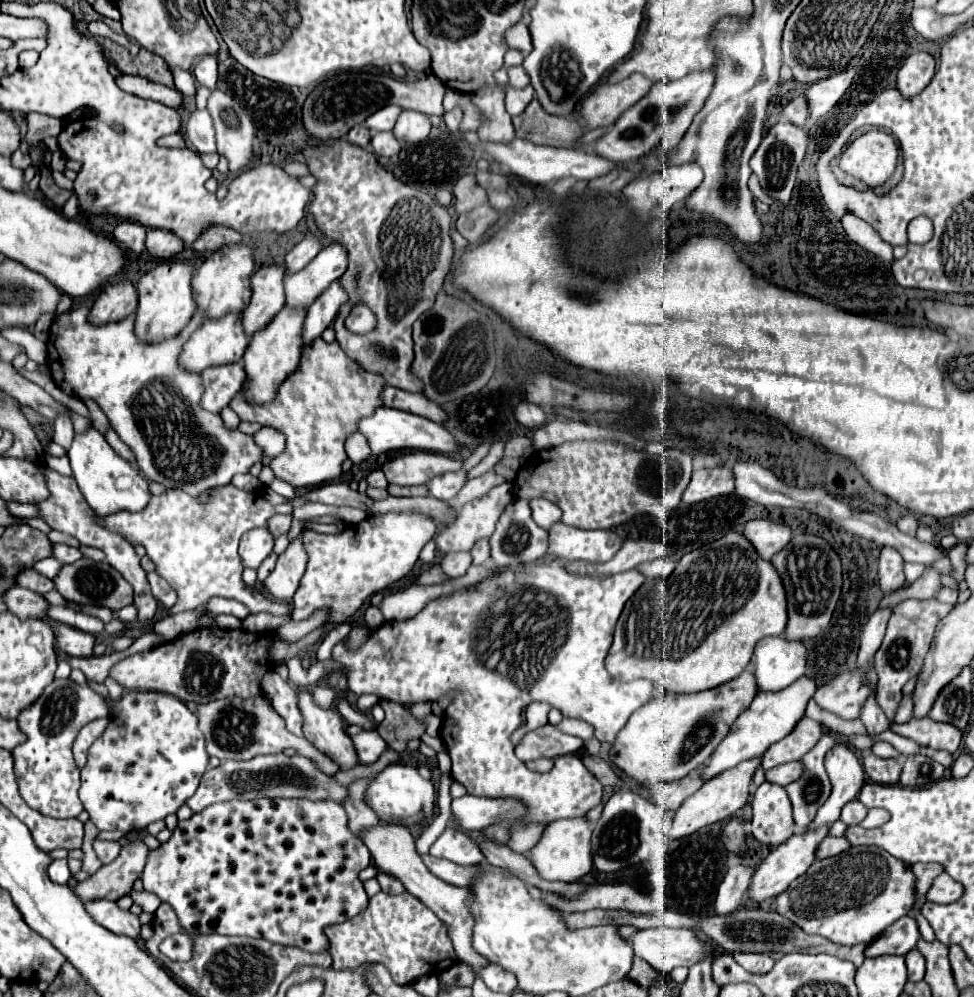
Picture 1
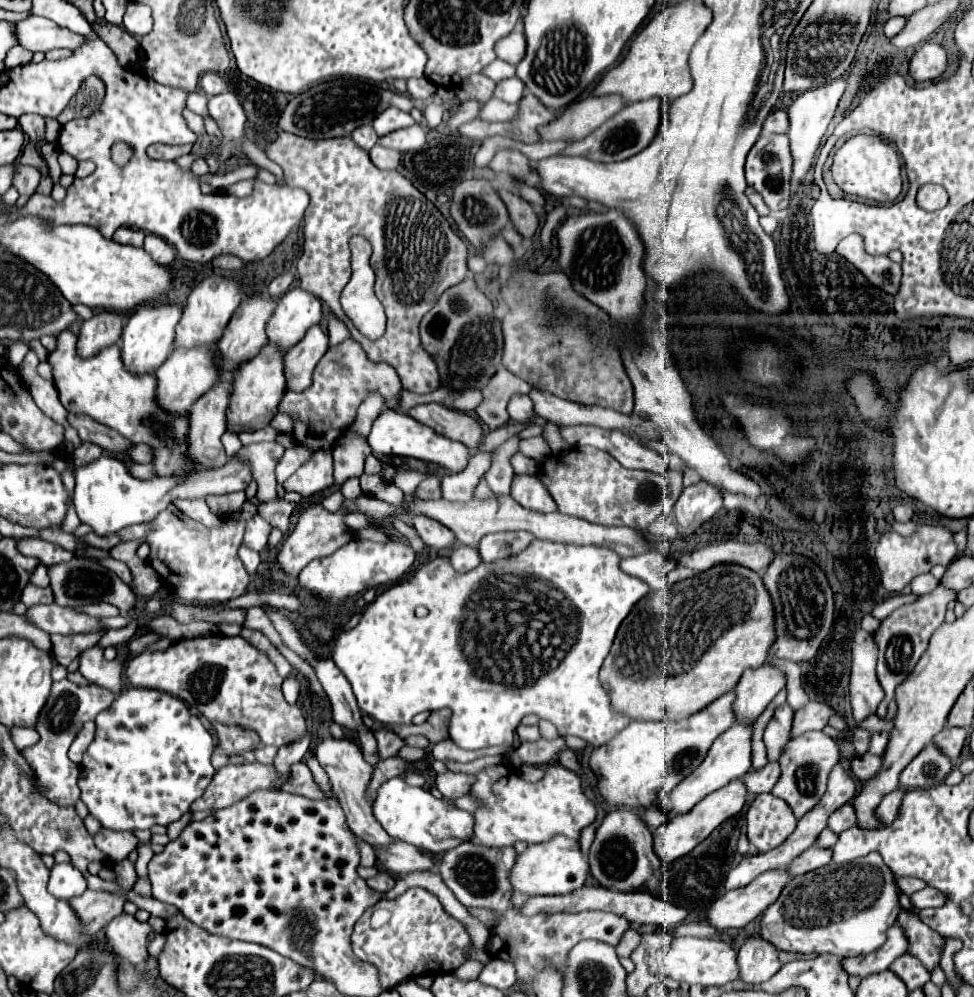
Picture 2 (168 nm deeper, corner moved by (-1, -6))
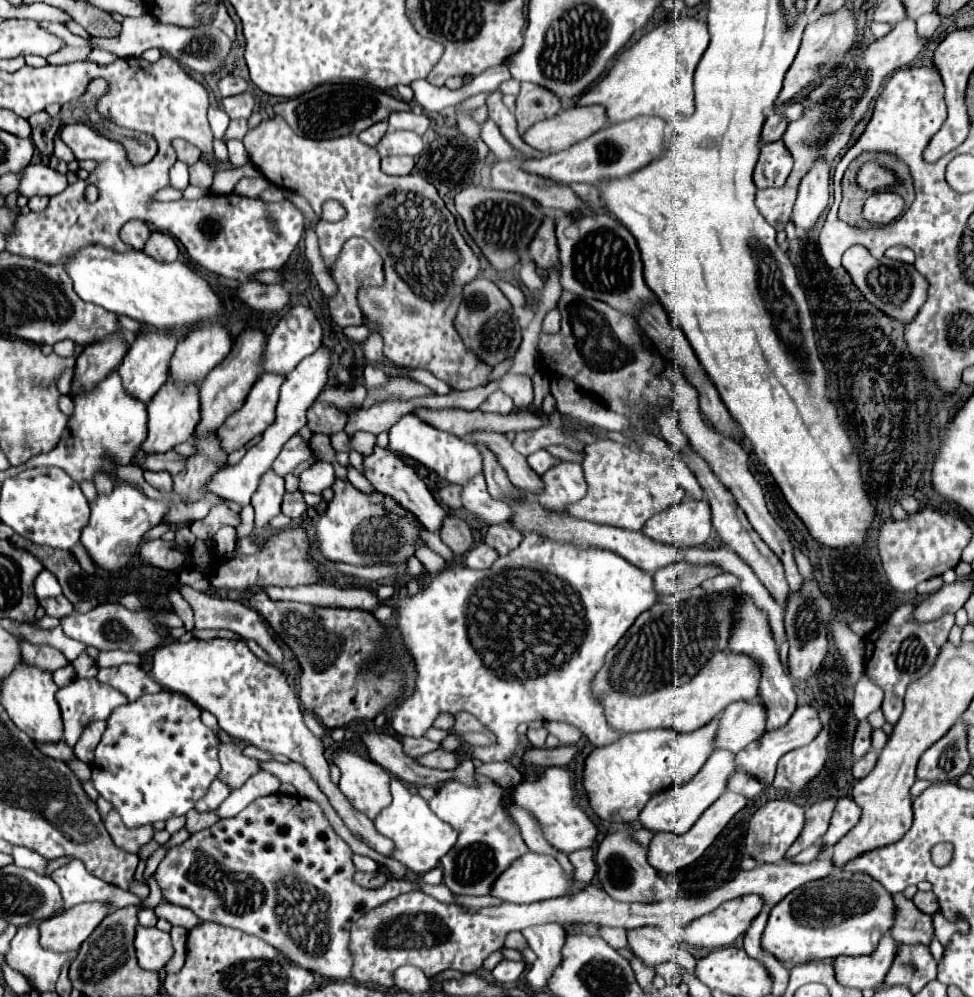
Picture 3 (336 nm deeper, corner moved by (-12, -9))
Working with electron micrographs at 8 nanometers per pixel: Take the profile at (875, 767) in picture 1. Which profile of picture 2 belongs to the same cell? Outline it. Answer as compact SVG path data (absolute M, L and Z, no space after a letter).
M864 754L864 756L856 756L852 760L852 774L862 780L868 782L870 778L874 778L878 772L882 770L882 758L874 756L874 754Z

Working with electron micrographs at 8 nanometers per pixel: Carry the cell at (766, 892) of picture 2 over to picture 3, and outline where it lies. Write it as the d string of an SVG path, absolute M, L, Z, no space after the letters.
M745 895L733 901L725 901L713 913L705 913L697 921L691 921L683 929L683 943L697 949L719 949L735 943L739 935L747 931L751 921L763 911L763 899L757 895Z

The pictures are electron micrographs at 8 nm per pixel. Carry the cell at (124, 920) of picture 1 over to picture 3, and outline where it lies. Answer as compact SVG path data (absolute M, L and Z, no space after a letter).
M137 925L135 949L139 965L149 971L161 971L173 957L173 945L169 933L163 933L157 927Z

